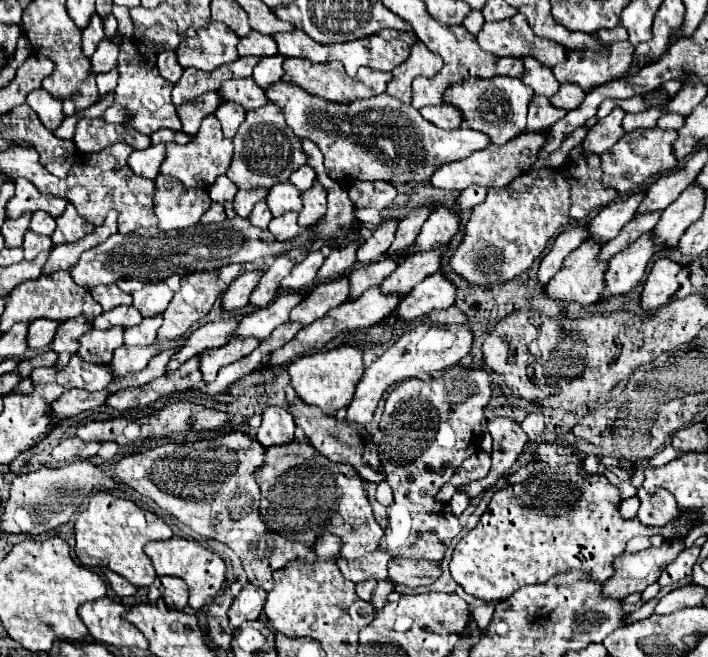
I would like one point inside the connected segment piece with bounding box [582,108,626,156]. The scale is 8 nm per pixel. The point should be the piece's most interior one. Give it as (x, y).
(606, 131)

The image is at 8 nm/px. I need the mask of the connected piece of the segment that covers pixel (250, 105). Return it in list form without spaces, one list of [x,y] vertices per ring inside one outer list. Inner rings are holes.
[[[252,78],[226,80],[226,84],[222,84],[220,92],[222,92],[222,96],[226,96],[226,100],[240,102],[240,106],[244,110],[254,110],[254,108],[268,104],[266,92],[262,88],[258,88],[258,84],[254,84]]]

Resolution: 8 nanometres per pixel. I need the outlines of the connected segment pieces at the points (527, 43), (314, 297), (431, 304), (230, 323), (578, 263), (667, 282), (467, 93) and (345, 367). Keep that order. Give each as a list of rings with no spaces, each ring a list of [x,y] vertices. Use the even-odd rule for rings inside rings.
[[[514,14],[512,18],[500,22],[484,22],[482,32],[478,32],[476,38],[484,50],[498,56],[532,56],[550,68],[566,60],[566,48],[554,44],[552,40],[542,40],[536,36],[522,14]]]
[[[338,278],[338,280],[314,286],[304,296],[304,300],[296,308],[292,308],[288,324],[294,324],[294,322],[298,322],[302,326],[312,324],[314,320],[322,318],[328,310],[346,302],[346,294],[348,294],[346,278]]]
[[[432,274],[422,280],[412,294],[404,296],[396,310],[390,312],[392,318],[402,322],[414,322],[432,310],[444,310],[454,304],[456,290],[442,274]]]
[[[238,318],[232,320],[218,320],[218,322],[208,322],[200,328],[196,328],[188,340],[184,342],[184,346],[180,346],[180,350],[174,352],[174,356],[170,358],[168,366],[166,366],[166,374],[172,374],[178,366],[182,366],[186,360],[212,350],[212,348],[220,348],[228,342],[228,336],[234,332],[234,328],[238,326]]]
[[[586,240],[582,246],[578,246],[564,262],[562,268],[556,272],[556,276],[550,280],[550,284],[544,288],[544,296],[548,300],[556,300],[560,304],[574,304],[578,302],[580,306],[586,304],[594,304],[600,300],[602,292],[604,292],[604,284],[602,284],[602,274],[606,272],[606,262],[598,260],[598,252],[600,252],[600,244],[594,244],[590,240]]]
[[[668,258],[654,262],[654,266],[652,266],[648,278],[646,278],[642,296],[640,296],[642,310],[650,312],[650,310],[656,310],[656,308],[668,304],[668,300],[672,300],[672,296],[678,290],[676,274],[680,270],[682,270],[682,266],[668,260]]]
[[[496,76],[494,80],[466,80],[460,84],[454,84],[446,90],[444,102],[450,102],[458,108],[462,108],[464,120],[470,128],[486,132],[494,144],[504,144],[506,140],[518,136],[526,128],[526,114],[528,104],[534,98],[534,92],[530,86],[526,86],[518,78],[506,78]]]
[[[338,346],[330,352],[300,356],[288,366],[288,374],[290,374],[290,384],[294,386],[298,398],[304,404],[318,406],[326,414],[334,414],[336,410],[350,406],[350,402],[354,400],[354,388],[364,374],[362,352],[352,346]]]

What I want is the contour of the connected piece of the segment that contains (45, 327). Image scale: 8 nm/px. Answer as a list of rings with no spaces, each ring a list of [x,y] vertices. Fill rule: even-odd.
[[[46,318],[34,320],[34,322],[28,326],[28,336],[26,336],[28,348],[44,348],[44,346],[50,346],[58,324],[60,324],[60,322],[56,322],[56,320],[46,320]]]

